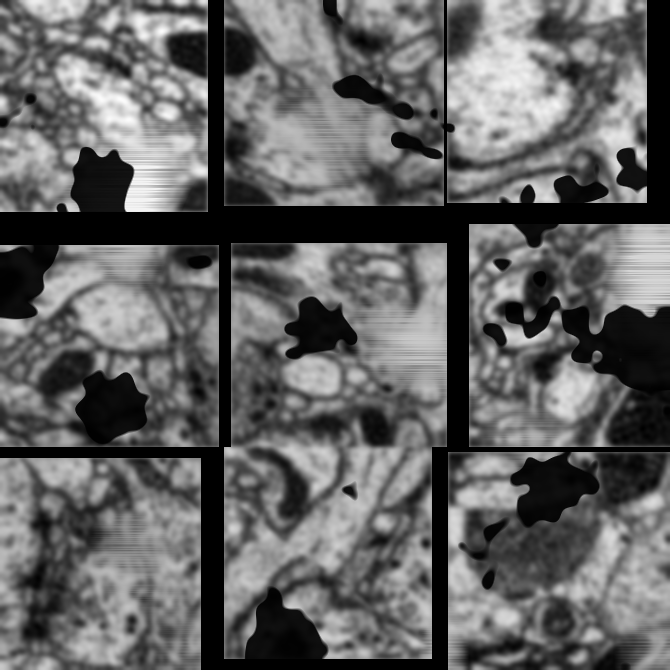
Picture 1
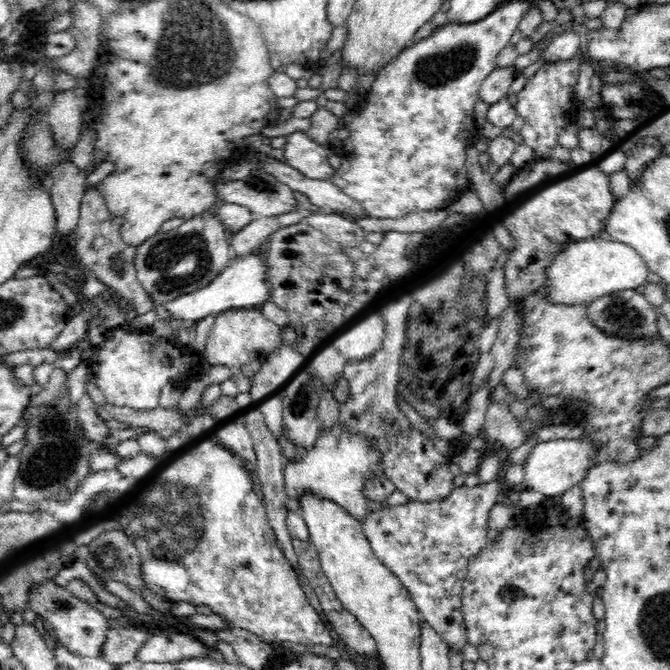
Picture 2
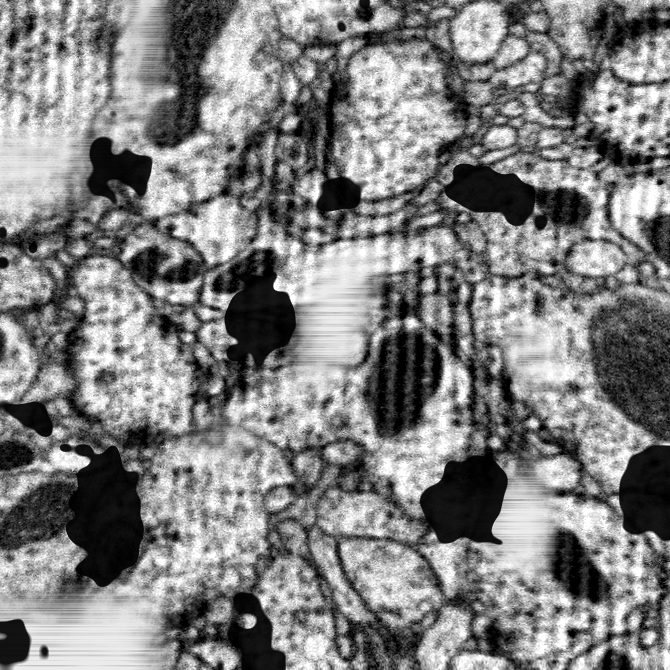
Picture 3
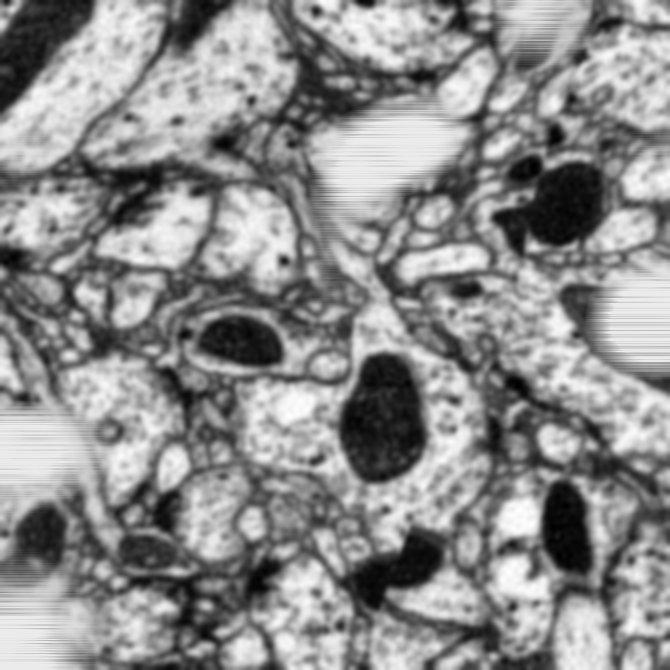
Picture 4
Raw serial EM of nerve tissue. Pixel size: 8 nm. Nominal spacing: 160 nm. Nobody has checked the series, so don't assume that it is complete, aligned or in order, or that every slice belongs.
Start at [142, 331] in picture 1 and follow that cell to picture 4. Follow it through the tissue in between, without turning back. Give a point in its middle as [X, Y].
[620, 230]

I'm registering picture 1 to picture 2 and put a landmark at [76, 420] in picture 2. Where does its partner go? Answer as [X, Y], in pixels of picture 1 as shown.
[626, 413]

